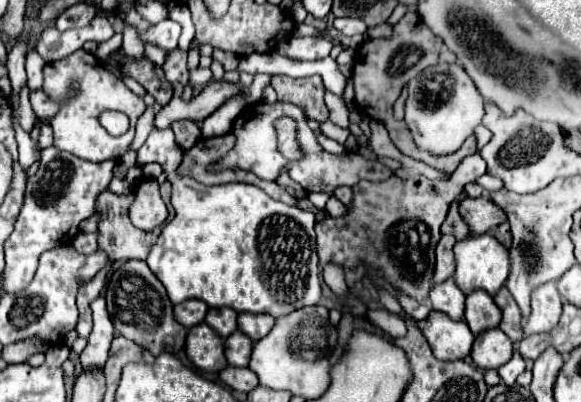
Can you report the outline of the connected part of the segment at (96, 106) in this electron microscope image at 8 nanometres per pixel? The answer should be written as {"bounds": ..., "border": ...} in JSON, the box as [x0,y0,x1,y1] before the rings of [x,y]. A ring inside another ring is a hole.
{"bounds":[42,49,146,161],"border":[[[78,49],[72,55],[60,59],[60,61],[46,63],[46,67],[44,67],[44,87],[42,89],[44,89],[44,93],[48,93],[48,97],[64,99],[68,95],[68,91],[70,91],[72,81],[76,81],[80,89],[78,89],[74,99],[68,99],[62,105],[62,113],[56,113],[56,117],[50,123],[56,141],[54,145],[58,149],[64,149],[64,151],[76,155],[78,159],[88,159],[88,161],[120,159],[124,153],[130,151],[130,145],[132,145],[132,139],[134,139],[134,125],[136,125],[138,117],[144,113],[146,103],[138,95],[134,95],[116,75],[108,73],[102,67],[102,63],[92,53],[88,53],[84,49]],[[104,109],[118,109],[118,111],[126,113],[130,117],[130,133],[126,133],[122,137],[108,135],[108,131],[98,121],[100,111],[104,111]],[[71,125],[76,126],[76,143],[72,143],[74,135],[72,135],[70,141],[58,143],[59,137],[64,137],[64,135],[59,135],[59,128]]]}

